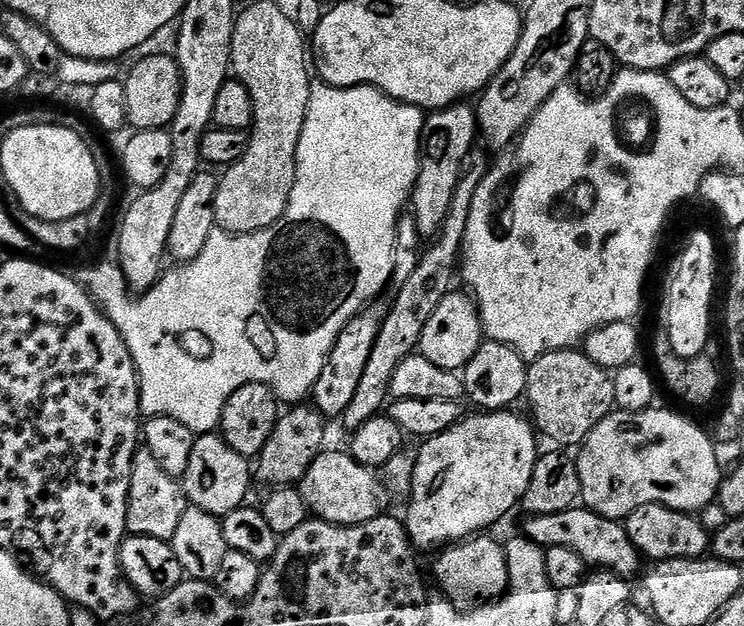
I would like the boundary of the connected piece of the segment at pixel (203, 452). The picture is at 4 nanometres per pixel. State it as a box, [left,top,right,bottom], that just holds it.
[182,434,254,518]

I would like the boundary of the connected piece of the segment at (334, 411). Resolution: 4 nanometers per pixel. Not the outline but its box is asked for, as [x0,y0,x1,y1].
[310,306,385,418]

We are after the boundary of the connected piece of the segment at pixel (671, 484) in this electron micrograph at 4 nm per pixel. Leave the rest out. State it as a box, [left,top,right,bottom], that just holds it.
[575,406,722,522]

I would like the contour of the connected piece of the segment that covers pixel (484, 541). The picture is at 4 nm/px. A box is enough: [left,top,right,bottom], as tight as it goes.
[436,534,508,602]

